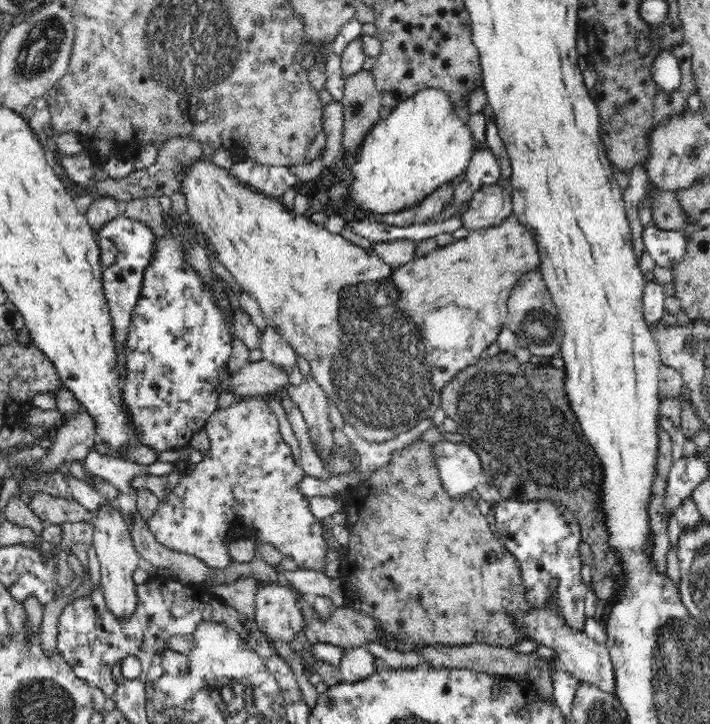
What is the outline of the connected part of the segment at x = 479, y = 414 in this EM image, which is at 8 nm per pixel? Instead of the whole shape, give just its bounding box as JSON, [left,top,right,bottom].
[441,353,620,600]

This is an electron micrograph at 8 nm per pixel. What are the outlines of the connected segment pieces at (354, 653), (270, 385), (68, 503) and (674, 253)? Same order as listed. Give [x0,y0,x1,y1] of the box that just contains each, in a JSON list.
[[339,647,375,683],[216,359,289,398],[30,492,97,525],[644,224,686,268]]

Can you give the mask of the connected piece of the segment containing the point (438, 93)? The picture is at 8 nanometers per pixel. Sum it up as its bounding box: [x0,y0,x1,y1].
[347,89,478,215]

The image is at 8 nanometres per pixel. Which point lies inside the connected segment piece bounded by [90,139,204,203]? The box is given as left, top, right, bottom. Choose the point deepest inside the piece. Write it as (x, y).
(163, 178)

